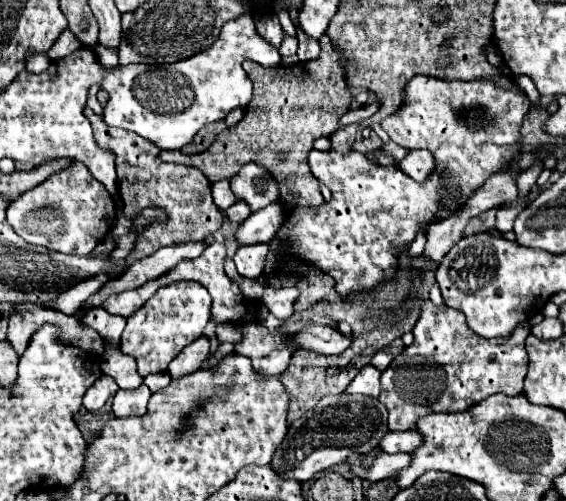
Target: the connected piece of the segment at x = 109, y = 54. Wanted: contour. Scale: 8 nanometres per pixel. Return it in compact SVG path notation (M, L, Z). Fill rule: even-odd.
M96 44L94 52L98 54L98 60L102 60L102 64L106 64L108 68L118 64L118 50L116 48L110 48L110 46L104 46L104 44Z

